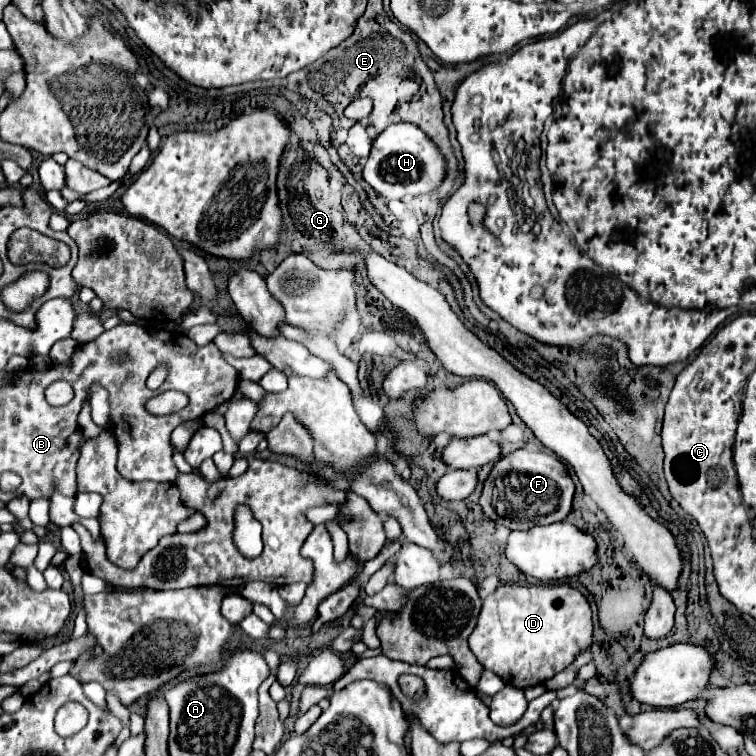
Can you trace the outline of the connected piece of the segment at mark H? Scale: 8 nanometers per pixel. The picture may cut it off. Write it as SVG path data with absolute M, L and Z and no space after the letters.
M397 122L385 128L373 142L369 160L363 166L363 178L387 200L421 196L437 190L447 176L447 160L439 146L417 124Z

